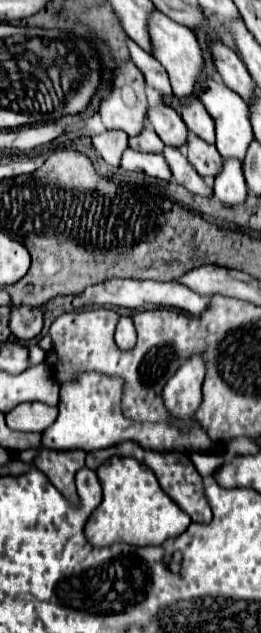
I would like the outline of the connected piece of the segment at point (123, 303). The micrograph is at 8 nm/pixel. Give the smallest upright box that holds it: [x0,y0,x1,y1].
[73,279,211,317]

